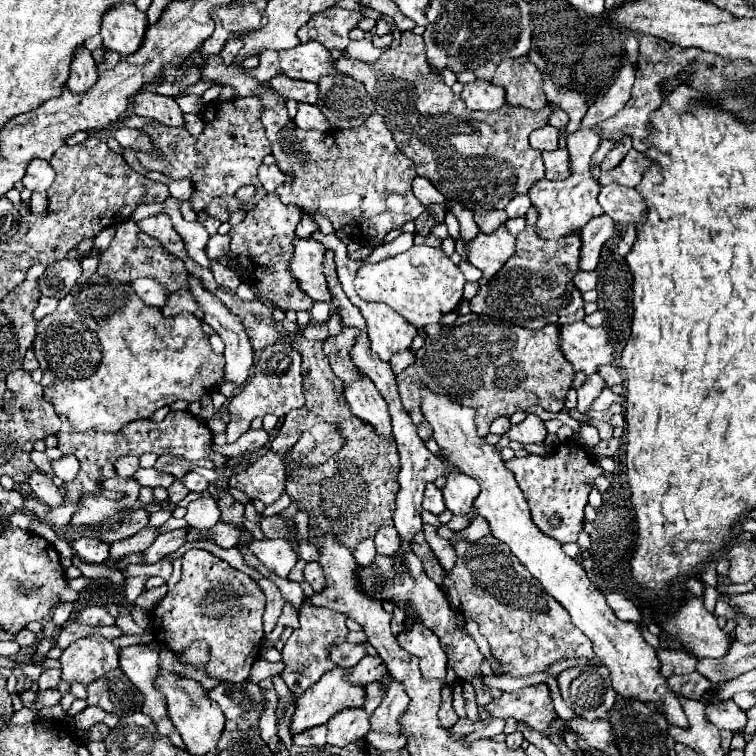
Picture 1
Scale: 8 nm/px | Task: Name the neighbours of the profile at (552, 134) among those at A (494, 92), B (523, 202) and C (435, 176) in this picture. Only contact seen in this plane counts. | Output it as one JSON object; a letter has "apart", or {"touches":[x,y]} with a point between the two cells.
{"A":"apart","B":"apart","C":{"touches":[529,137]}}

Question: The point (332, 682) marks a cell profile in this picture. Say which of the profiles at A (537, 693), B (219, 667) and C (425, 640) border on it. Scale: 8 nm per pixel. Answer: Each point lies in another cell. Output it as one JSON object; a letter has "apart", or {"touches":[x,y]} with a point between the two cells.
{"A":"apart","B":"apart","C":"apart"}

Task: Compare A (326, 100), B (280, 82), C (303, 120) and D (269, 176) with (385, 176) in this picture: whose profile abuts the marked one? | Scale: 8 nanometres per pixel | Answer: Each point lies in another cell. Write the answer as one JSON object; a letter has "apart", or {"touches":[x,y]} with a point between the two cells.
{"A":{"touches":[353,126]},"B":{"touches":[275,91]},"C":{"touches":[310,129]},"D":{"touches":[283,172]}}

